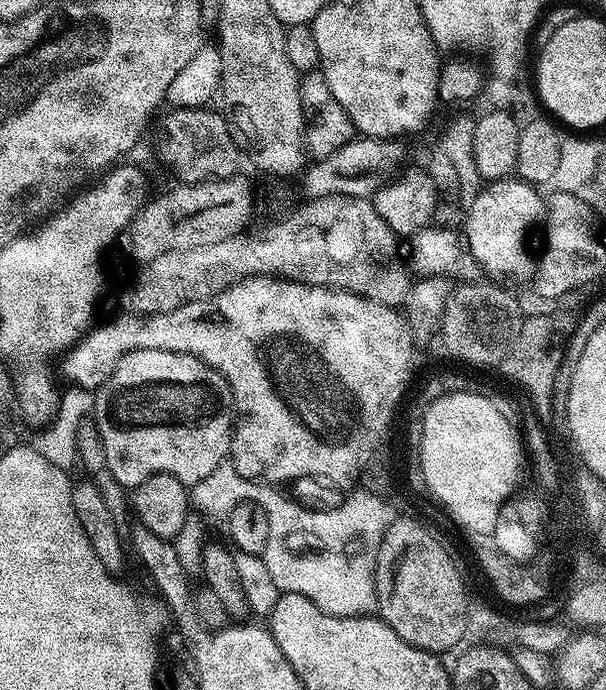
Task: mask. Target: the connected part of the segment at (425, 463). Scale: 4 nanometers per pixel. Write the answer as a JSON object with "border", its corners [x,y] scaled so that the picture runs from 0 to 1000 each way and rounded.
{"border":[[[741,567],[738,572],[723,575],[700,596],[693,641],[693,690],[698,699],[701,696],[706,700],[708,710],[719,717],[721,728],[772,771],[814,772],[825,736],[847,723],[856,667],[868,658],[861,648],[860,628],[853,622],[851,626],[845,622],[843,612],[825,599],[823,588],[785,568]]]}

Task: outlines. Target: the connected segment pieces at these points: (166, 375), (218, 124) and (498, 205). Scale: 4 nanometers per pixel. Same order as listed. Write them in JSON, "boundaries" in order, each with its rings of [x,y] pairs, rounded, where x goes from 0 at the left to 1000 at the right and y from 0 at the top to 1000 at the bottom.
{"boundaries":[[[[229,504],[219,510],[206,510],[198,522],[191,523],[185,532],[185,541],[172,549],[158,572],[158,587],[155,604],[158,613],[155,620],[163,628],[167,649],[172,654],[172,675],[180,691],[198,700],[206,710],[226,707],[241,693],[248,693],[257,684],[272,684],[287,693],[294,693],[305,704],[315,704],[333,699],[347,681],[353,681],[360,674],[371,671],[383,646],[383,622],[386,619],[386,587],[383,583],[383,567],[373,554],[373,548],[356,533],[348,533],[337,522],[328,522],[323,516],[315,516],[310,510],[282,510],[281,507],[241,507]]],[[[343,154],[302,158],[295,167],[304,180],[292,186],[289,161],[274,164],[257,180],[257,226],[274,242],[284,243],[292,262],[328,267],[333,261],[375,261],[391,254],[396,232],[399,238],[391,199],[375,172],[361,161],[350,159]]],[[[833,258],[800,265],[782,287],[762,326],[762,341],[776,357],[776,368],[792,383],[800,401],[832,414],[870,413],[884,394],[884,377],[865,355],[865,335],[896,314],[901,290],[863,258]]]]}

